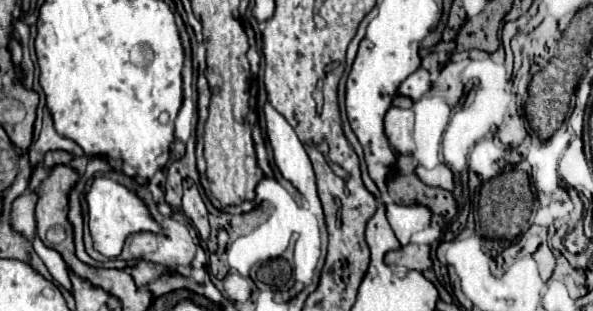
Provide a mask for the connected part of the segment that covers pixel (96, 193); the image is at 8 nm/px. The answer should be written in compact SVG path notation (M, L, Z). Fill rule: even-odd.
M104 176L95 177L91 184L91 190L87 192L87 206L89 206L89 234L93 238L93 248L101 252L107 258L117 258L123 250L123 242L129 234L137 232L161 232L161 226L153 220L149 214L147 204L135 196L135 192L129 192L123 184L115 182Z

